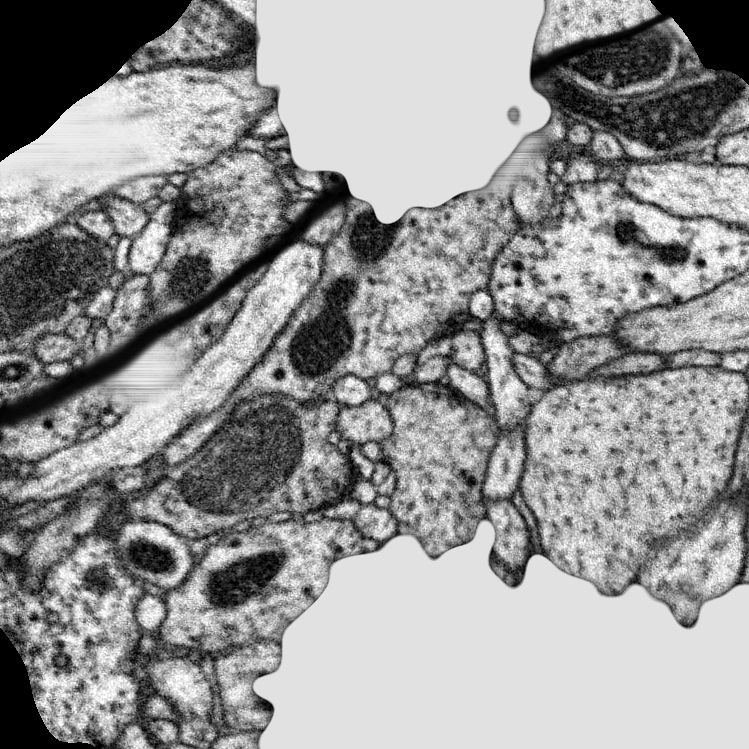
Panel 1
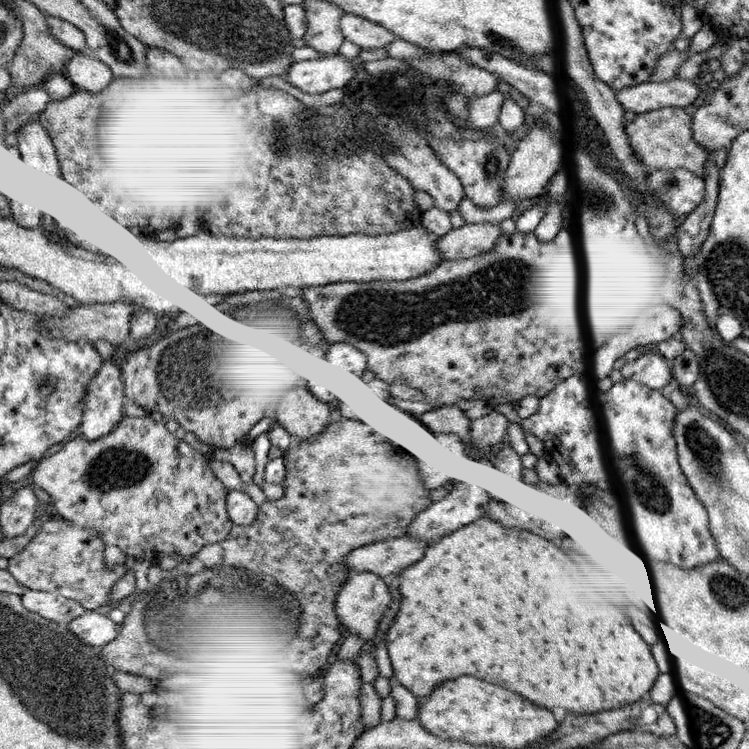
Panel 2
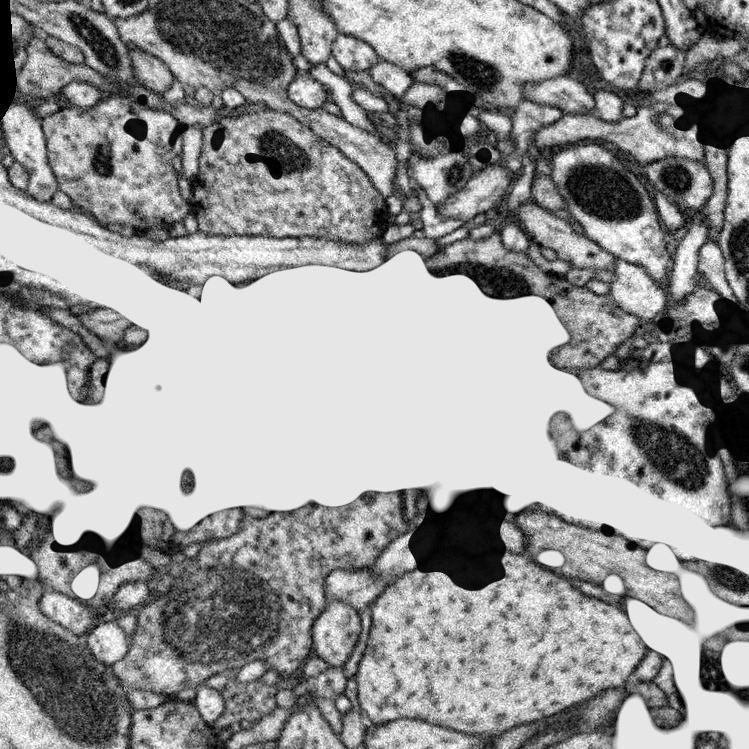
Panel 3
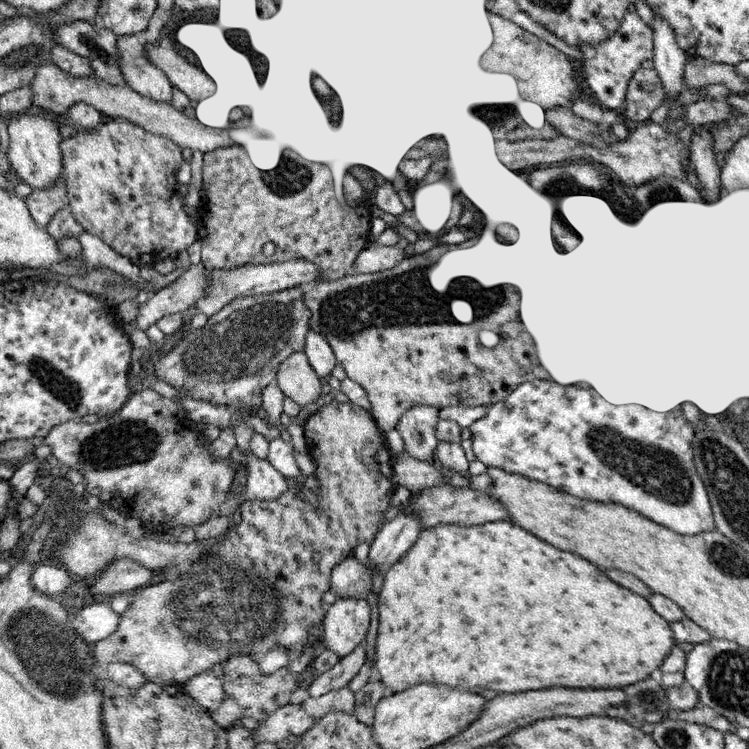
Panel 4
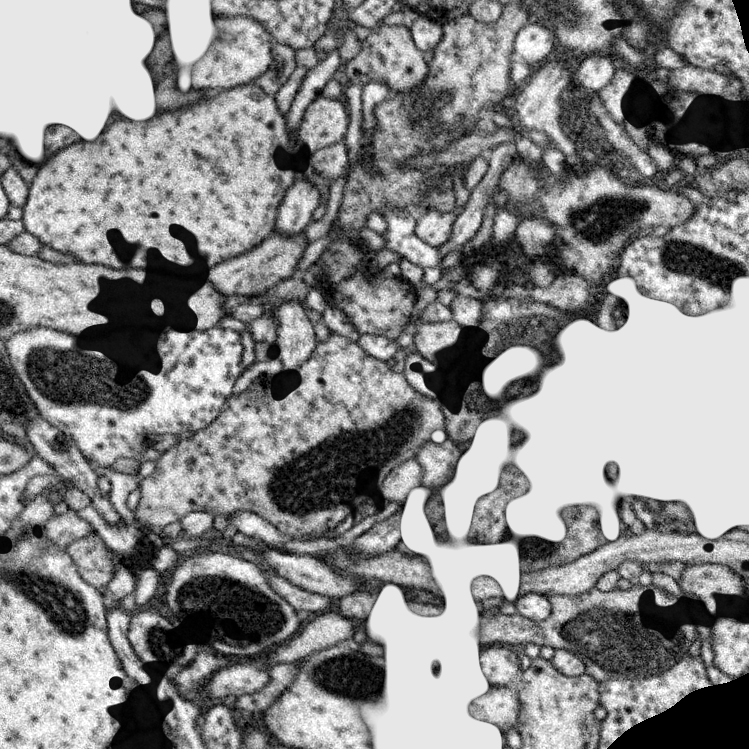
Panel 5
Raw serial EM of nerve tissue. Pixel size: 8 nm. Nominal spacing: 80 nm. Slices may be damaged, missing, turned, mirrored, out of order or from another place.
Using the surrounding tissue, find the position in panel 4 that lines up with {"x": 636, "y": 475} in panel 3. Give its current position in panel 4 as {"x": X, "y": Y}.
{"x": 617, "y": 490}

